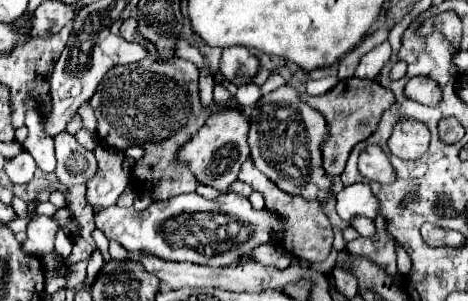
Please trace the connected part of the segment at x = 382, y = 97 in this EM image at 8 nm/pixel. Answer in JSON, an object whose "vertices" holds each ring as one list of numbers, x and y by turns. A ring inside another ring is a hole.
{"vertices":[[358,77,338,81,338,85,334,89,330,89,324,95,318,95,318,97,302,93,300,99,306,105,312,105,312,109,320,111,324,115,324,119,326,119,328,139,322,145,322,167,324,167,328,177,336,177,336,175,340,175,344,171,352,147,356,143,364,141,376,129,376,125,378,125,378,121,380,121,380,117,382,117,382,113,386,109,396,105,396,97,394,97,392,89,382,87,376,81,358,79]]}

